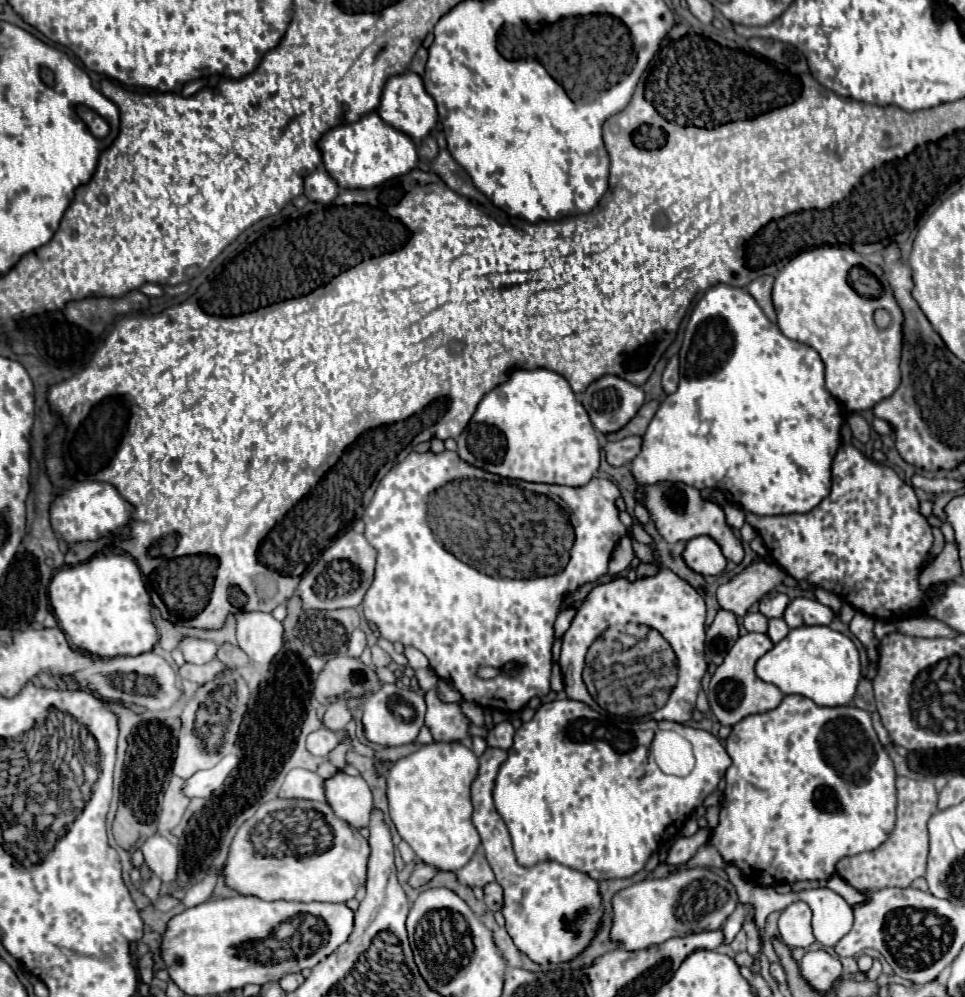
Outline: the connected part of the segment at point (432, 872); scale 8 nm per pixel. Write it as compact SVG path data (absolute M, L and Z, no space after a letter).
M420 862L420 864L416 864L414 866L414 870L410 872L410 878L408 878L408 884L412 886L412 888L420 888L420 886L424 886L424 884L428 884L436 874L440 874L442 870L440 868L436 868L436 866L430 866L430 864L424 864L424 862Z

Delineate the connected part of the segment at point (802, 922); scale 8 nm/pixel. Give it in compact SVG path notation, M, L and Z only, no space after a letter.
M792 902L788 908L782 910L778 920L780 938L790 948L808 948L816 938L812 934L812 914L806 902Z

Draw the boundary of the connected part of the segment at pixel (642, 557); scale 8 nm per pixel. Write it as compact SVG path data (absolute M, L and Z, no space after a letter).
M634 538L634 554L636 554L636 558L640 560L640 562L652 562L654 558L652 558L652 552L650 552L650 548L646 546L646 544L640 544L636 538Z

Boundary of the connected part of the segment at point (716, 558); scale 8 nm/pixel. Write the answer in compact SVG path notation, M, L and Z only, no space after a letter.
M708 536L692 538L684 548L684 560L694 572L704 576L718 576L726 568L726 556L722 554L722 548Z

